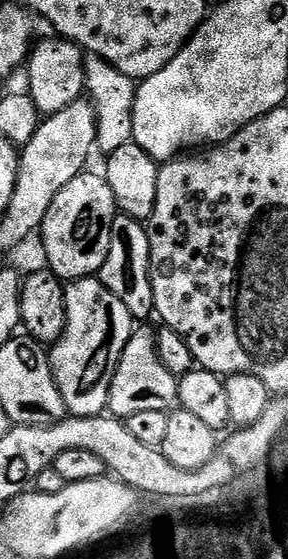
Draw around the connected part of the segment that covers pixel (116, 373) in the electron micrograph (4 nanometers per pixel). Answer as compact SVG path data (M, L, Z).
M136 330L129 337L125 349L119 355L107 384L107 411L115 417L126 417L148 409L167 411L174 408L179 395L179 381L176 376L161 365L155 352L152 332Z

